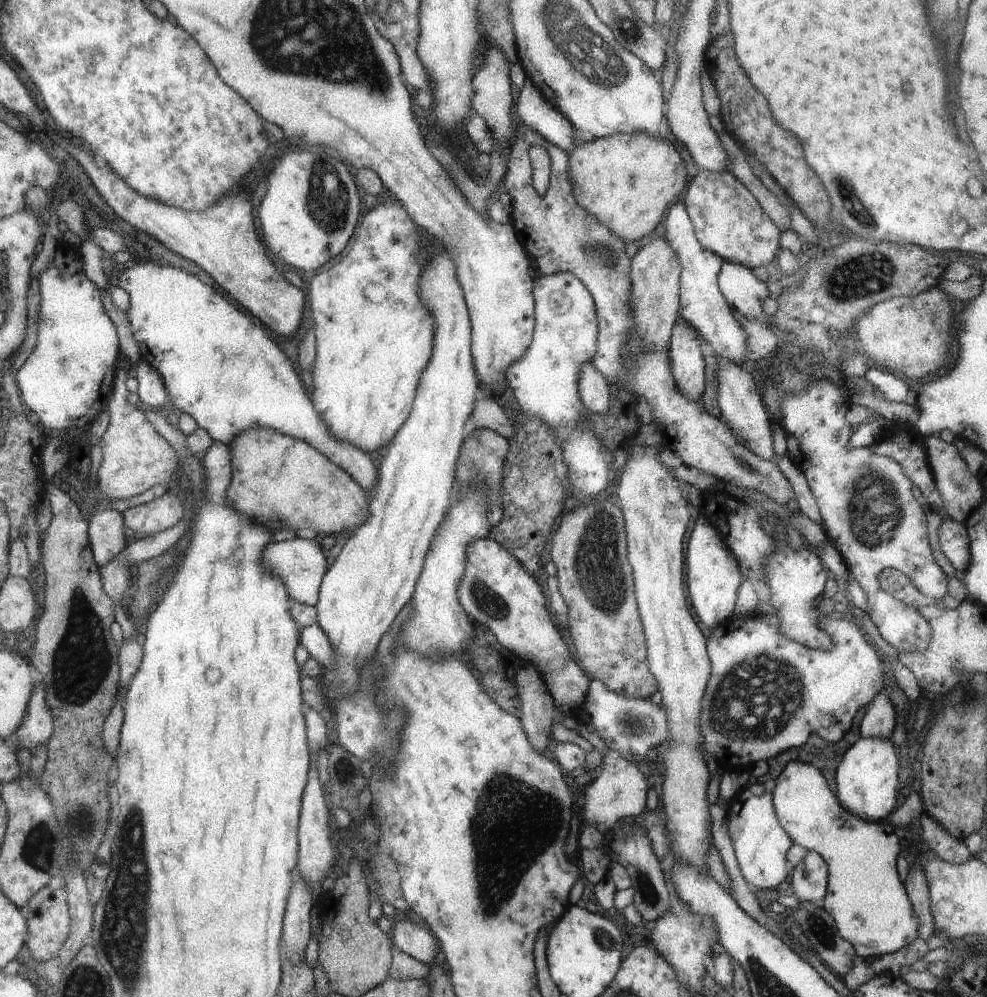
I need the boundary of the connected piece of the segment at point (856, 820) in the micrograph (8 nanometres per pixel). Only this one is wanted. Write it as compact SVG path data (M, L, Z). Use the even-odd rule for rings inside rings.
M789 762L780 775L770 784L773 807L778 822L793 840L808 851L822 855L826 861L829 879L828 892L823 901L824 910L835 920L837 934L855 948L862 958L881 957L893 953L918 938L917 920L913 915L906 890L898 882L896 859L899 843L894 834L895 827L887 820L870 822L848 812L837 796L830 792L822 772L804 762Z

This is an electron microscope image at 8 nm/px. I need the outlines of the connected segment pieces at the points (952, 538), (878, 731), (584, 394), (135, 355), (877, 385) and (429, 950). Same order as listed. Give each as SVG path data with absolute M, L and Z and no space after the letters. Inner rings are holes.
M950 518L939 526L939 543L944 556L961 576L970 564L969 536L963 523Z
M887 692L878 693L867 705L866 713L859 724L861 737L878 737L891 740L896 716Z
M584 363L581 366L577 389L586 409L599 415L608 412L610 400L608 382L592 363Z
M110 284L107 285L107 290L104 295L102 295L103 307L106 310L106 314L112 318L114 326L117 328L118 338L119 338L119 350L122 355L124 355L128 363L135 367L141 362L141 352L139 351L138 343L131 333L131 324L127 319L126 314L122 314L120 309L115 308L112 304L111 296L108 293Z
M870 365L864 378L873 386L874 390L884 393L885 401L904 403L908 396L906 382L909 381L898 374Z
M398 920L390 932L394 947L425 965L434 963L441 957L437 940L432 935L429 929L408 920Z

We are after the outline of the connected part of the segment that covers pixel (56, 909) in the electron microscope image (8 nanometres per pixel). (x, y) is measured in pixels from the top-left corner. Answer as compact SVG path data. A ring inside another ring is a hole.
M64 884L60 888L44 887L37 892L24 907L27 920L27 935L25 943L32 958L38 962L51 961L63 948L70 932L70 913L67 903L67 892Z

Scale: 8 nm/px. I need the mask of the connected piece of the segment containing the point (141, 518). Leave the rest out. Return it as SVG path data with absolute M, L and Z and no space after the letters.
M168 490L160 499L129 507L121 513L126 528L134 532L131 542L155 537L176 526L186 513L186 506Z

